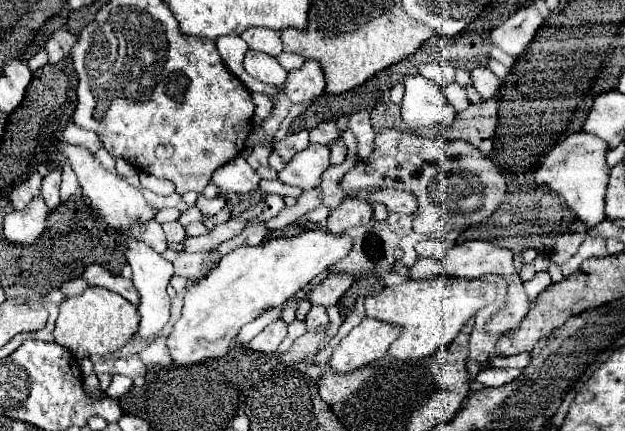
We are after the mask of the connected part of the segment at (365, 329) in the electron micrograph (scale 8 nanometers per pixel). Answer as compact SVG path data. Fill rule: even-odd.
M365 317L336 345L329 360L330 366L336 373L344 375L382 359L401 330L397 325Z

